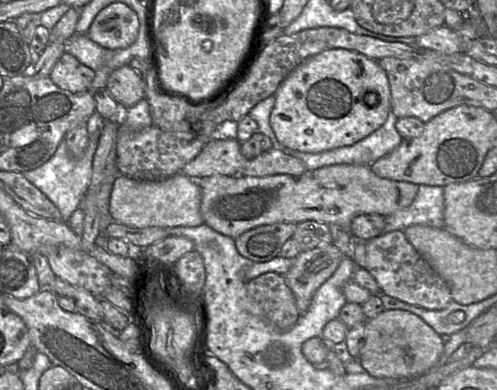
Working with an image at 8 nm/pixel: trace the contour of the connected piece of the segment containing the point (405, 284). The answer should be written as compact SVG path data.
M400 230L383 233L366 242L366 267L376 280L381 294L428 310L445 309L452 301L447 283L416 251Z

